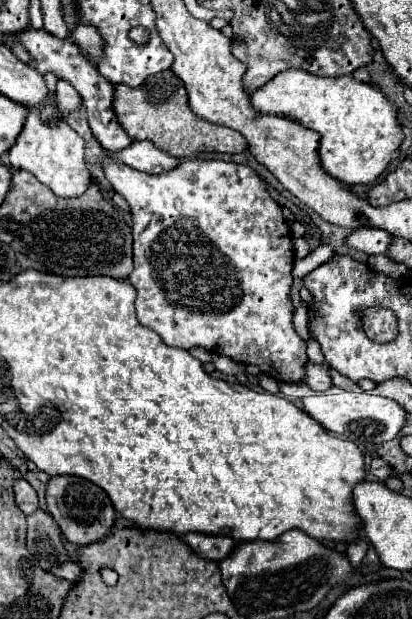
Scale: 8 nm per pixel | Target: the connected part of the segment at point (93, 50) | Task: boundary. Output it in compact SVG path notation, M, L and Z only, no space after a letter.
M77 20L69 38L79 48L79 52L87 58L87 62L91 62L93 66L97 66L105 58L103 56L105 42L103 42L103 36L99 34L97 26L91 26L91 24L85 24L85 22Z

